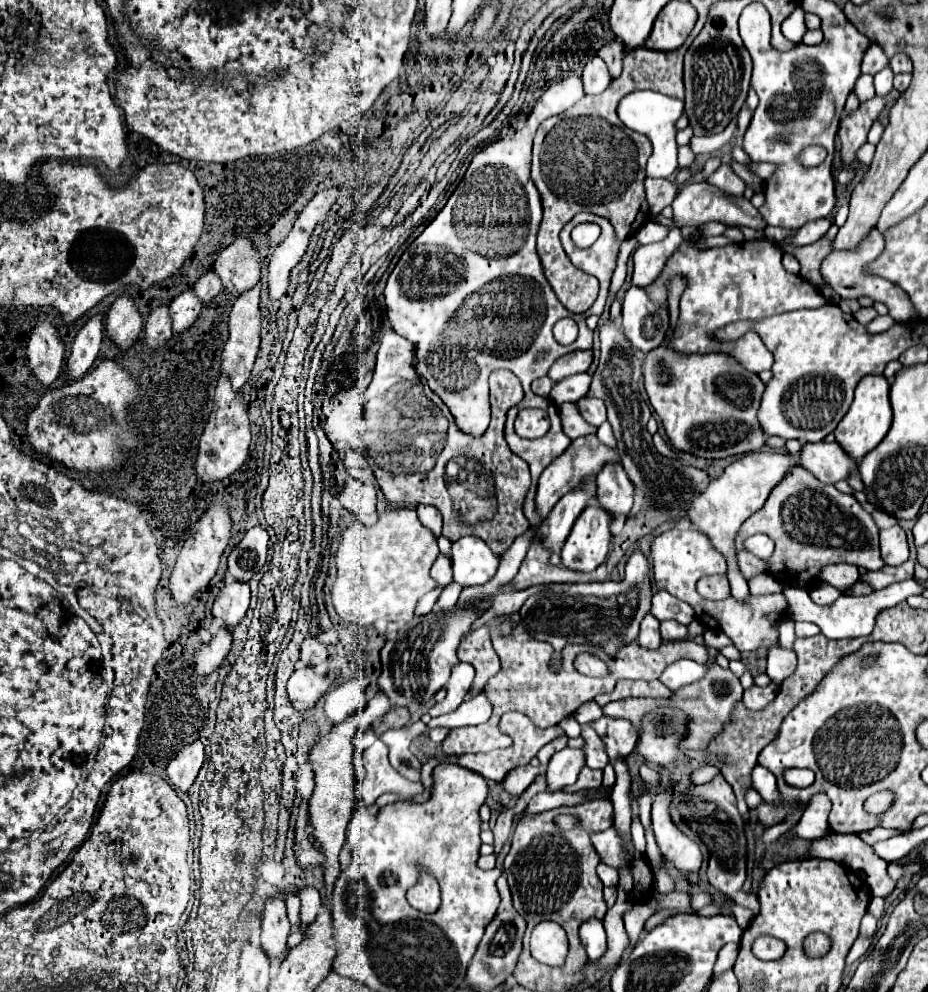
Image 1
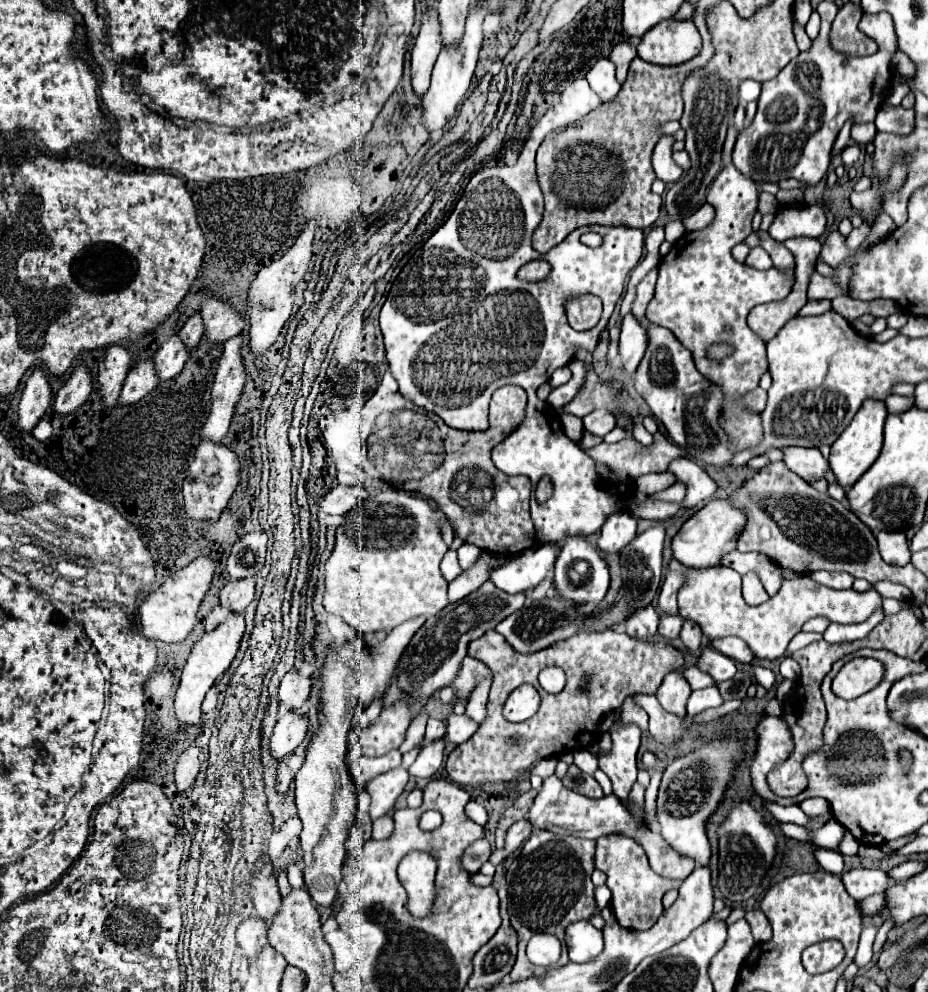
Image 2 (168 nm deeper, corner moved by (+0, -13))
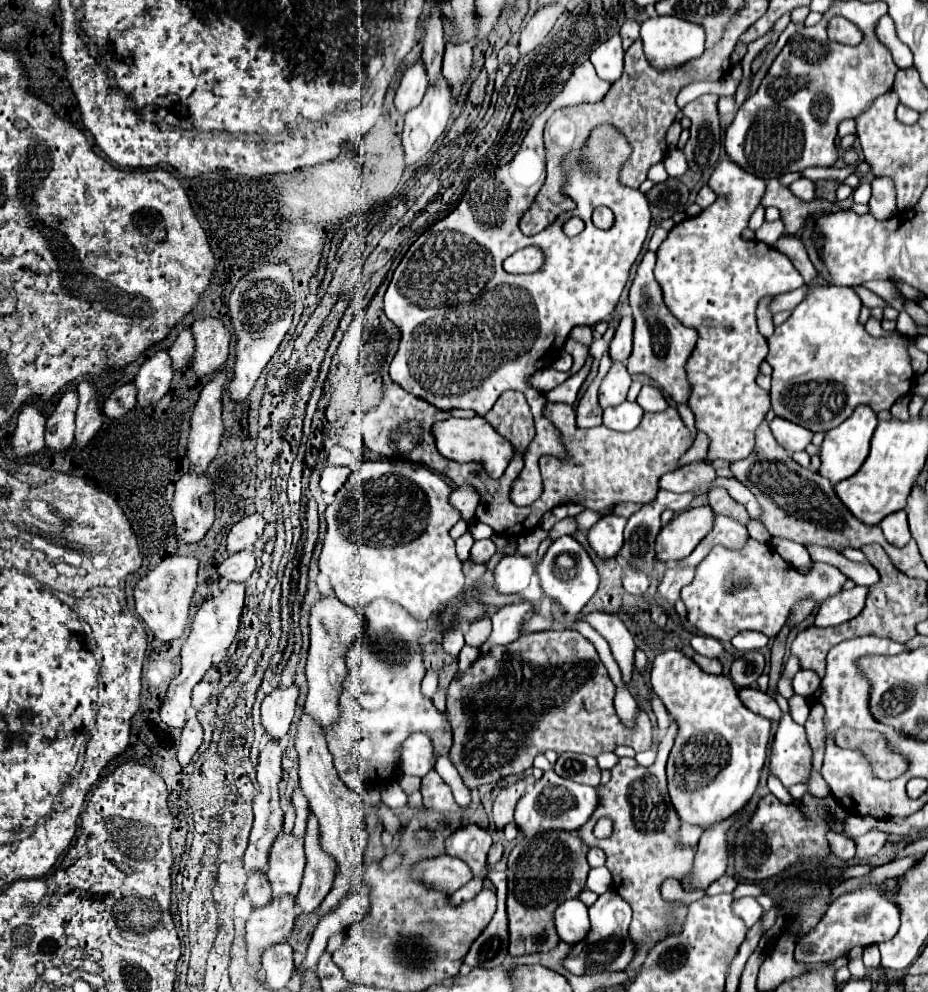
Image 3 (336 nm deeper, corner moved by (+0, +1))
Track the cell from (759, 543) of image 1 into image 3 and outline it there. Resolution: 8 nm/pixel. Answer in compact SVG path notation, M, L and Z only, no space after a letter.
M718 514L712 532L696 546L696 550L690 556L678 560L676 564L678 566L698 566L708 556L712 546L722 544L722 546L728 546L730 550L738 550L740 546L744 546L744 542L748 542L748 538L750 538L748 530L740 522Z

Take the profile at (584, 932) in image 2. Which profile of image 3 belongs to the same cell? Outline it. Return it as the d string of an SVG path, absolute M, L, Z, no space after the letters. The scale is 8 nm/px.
M578 898L562 902L556 910L556 930L566 944L582 942L590 932L588 908Z

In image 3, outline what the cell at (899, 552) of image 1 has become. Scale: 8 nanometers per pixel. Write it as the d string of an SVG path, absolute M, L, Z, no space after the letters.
M896 512L890 514L888 518L884 518L884 522L880 522L880 528L886 536L886 540L896 546L902 548L910 542L910 530L908 530L908 520L906 520L906 512Z

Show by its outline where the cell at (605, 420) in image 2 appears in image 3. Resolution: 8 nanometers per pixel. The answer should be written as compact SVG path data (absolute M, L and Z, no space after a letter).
M614 362L600 384L600 394L598 394L600 408L604 410L608 406L618 406L620 402L624 402L628 388L630 388L630 382L632 380L630 380L626 366L622 362Z

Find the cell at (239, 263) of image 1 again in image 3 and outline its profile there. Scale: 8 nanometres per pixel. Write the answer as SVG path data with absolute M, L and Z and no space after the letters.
M200 318L192 324L192 332L196 338L196 352L194 352L194 372L198 378L212 376L222 368L228 358L228 344L230 332L220 318Z

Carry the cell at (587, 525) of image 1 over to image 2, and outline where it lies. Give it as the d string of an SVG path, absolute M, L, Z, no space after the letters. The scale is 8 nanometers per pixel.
M582 536L566 538L554 564L554 586L556 586L558 596L574 604L590 604L590 602L596 604L606 596L608 584L610 584L608 566L598 554L598 550L592 548Z

